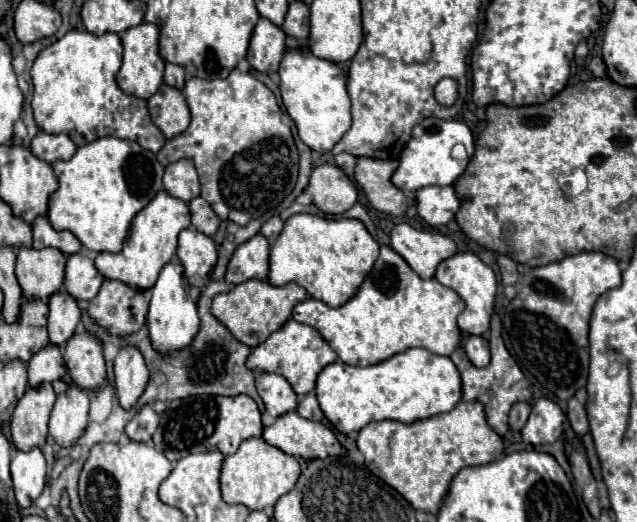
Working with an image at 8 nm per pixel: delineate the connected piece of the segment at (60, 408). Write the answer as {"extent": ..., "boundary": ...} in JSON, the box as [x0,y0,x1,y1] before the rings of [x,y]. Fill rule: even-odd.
{"extent":[50,383,90,447],"boundary":[[[68,383],[68,389],[58,395],[50,415],[50,435],[60,447],[74,445],[88,425],[90,399],[86,391]]]}

